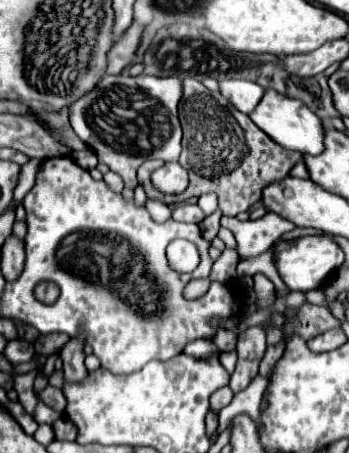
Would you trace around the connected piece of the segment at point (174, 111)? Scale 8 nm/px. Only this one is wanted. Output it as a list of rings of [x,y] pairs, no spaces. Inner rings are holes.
[[[128,74],[102,76],[102,80],[96,84],[94,90],[90,90],[86,96],[82,96],[78,102],[70,106],[70,124],[78,134],[78,138],[84,144],[88,144],[92,152],[98,156],[98,162],[104,162],[112,172],[120,174],[126,186],[136,188],[136,170],[142,162],[150,158],[160,158],[166,162],[166,166],[172,168],[172,192],[168,194],[178,194],[188,184],[188,172],[178,162],[180,138],[182,138],[182,126],[178,120],[180,96],[182,96],[182,82],[178,78],[158,78],[158,76],[144,76],[144,74],[136,78]]]

